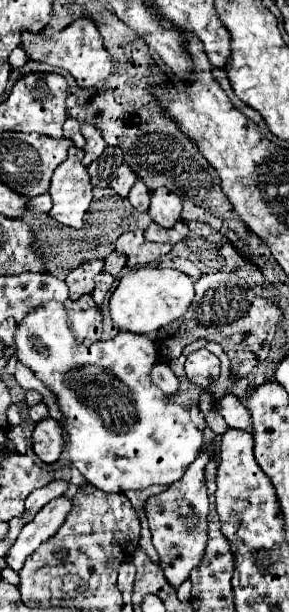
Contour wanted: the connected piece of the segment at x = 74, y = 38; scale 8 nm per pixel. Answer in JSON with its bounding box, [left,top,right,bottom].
[21,17,113,87]

